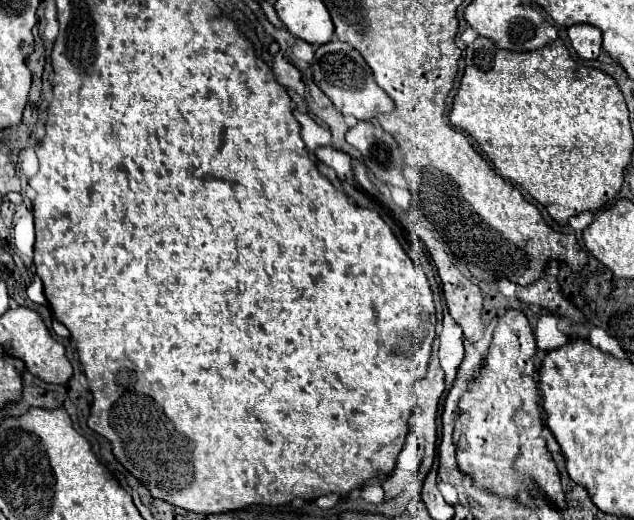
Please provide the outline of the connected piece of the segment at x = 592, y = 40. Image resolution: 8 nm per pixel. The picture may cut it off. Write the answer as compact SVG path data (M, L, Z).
M571 25L569 39L581 59L597 59L601 53L601 31L591 25Z

